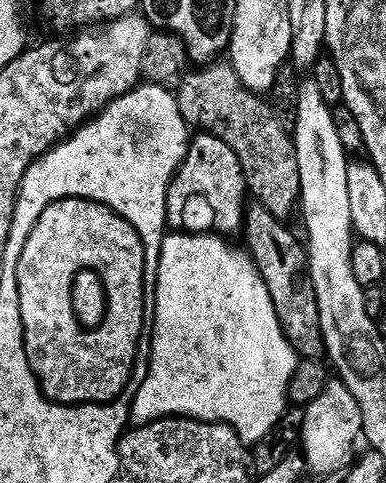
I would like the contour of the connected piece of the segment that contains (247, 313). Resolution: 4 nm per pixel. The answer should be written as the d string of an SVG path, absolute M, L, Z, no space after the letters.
M184 232L170 233L162 240L153 353L149 356L147 380L143 380L133 401L131 418L137 424L174 416L224 422L236 430L242 443L252 444L281 425L299 355L285 338L279 316L275 316L275 304L271 304L271 292L267 292L257 265L244 249L236 250L225 242L216 234Z

